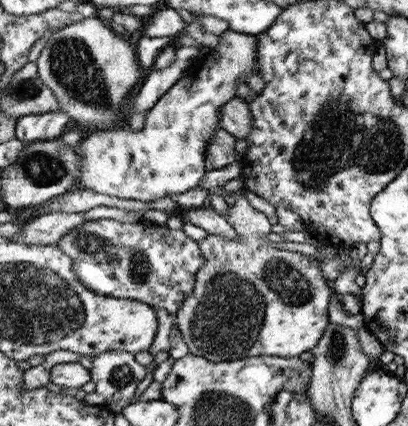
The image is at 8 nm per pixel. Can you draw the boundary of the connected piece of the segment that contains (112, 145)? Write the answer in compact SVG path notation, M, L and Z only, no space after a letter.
M227 29L219 35L219 43L215 49L210 49L206 57L198 56L185 75L174 84L158 102L147 111L144 127L140 131L132 129L98 129L88 135L77 147L81 154L82 178L72 188L71 192L91 190L100 194L108 194L114 198L139 200L145 203L166 198L171 194L180 194L197 188L205 177L204 152L215 136L215 130L220 129L222 108L232 97L236 97L236 88L240 82L246 83L246 76L252 70L258 70L259 41L255 35Z

